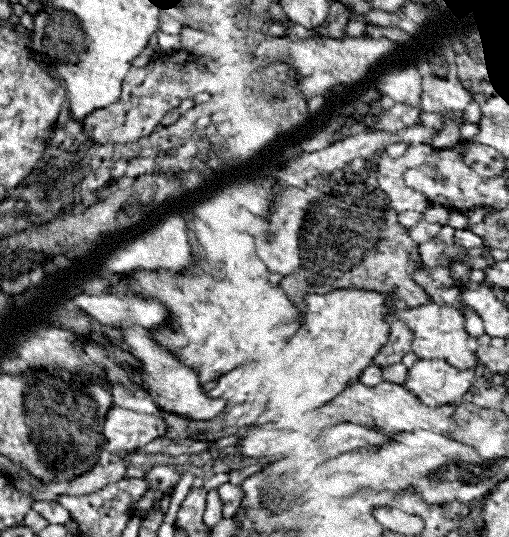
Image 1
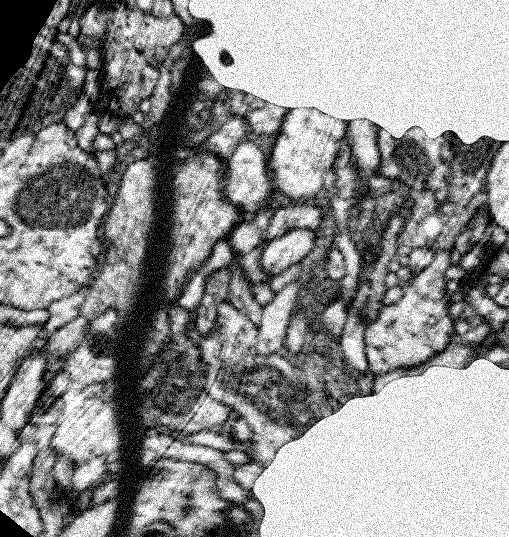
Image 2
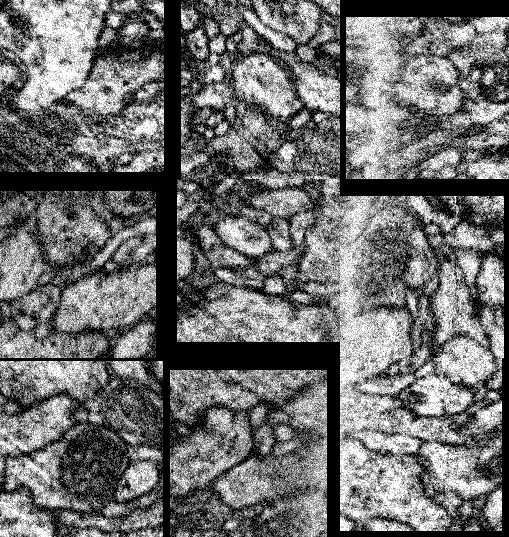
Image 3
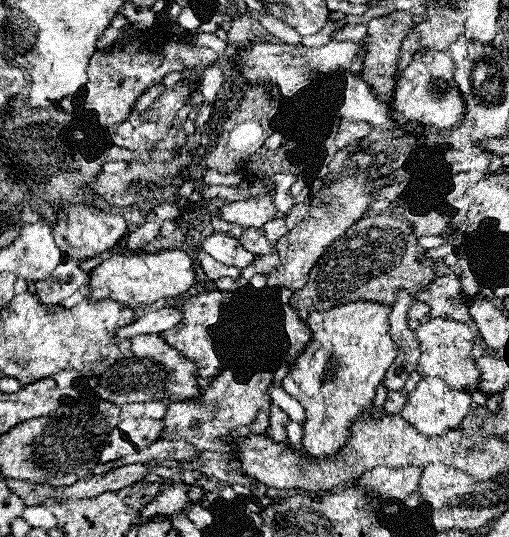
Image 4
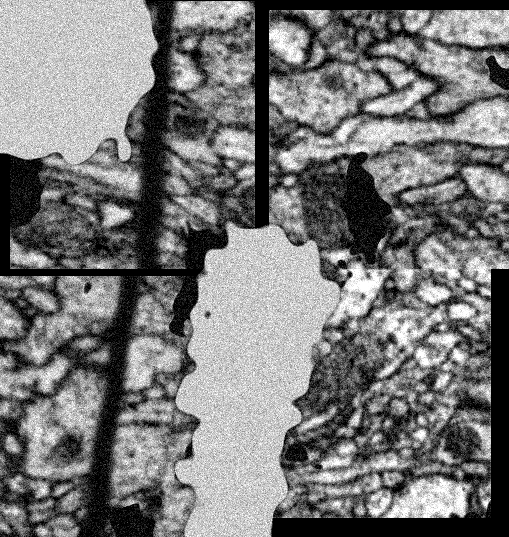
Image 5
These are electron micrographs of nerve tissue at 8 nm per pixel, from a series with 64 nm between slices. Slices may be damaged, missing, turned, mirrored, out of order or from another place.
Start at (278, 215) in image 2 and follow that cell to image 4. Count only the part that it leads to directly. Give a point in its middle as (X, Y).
(215, 270)

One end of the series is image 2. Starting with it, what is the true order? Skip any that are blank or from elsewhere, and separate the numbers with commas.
2, 3, 4, 1, 5

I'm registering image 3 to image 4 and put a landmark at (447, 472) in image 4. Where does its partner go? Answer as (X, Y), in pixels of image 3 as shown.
(441, 448)

